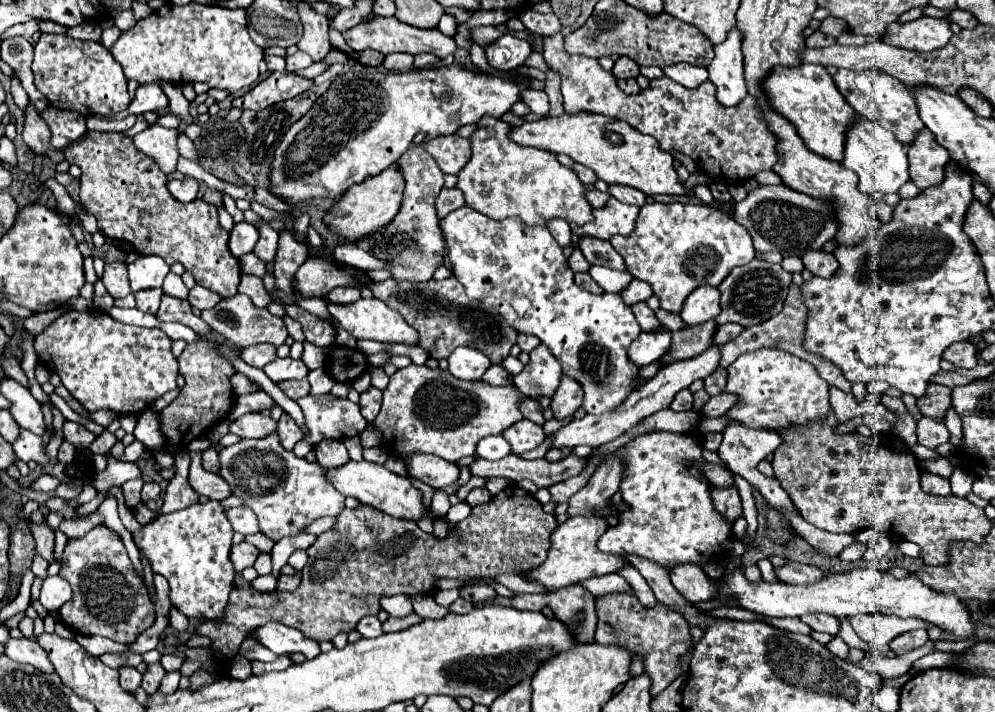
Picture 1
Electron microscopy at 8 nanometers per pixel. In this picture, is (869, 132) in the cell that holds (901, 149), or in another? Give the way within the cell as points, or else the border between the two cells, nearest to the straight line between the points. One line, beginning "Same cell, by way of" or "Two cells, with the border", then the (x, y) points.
Same cell, by way of (885, 140)

